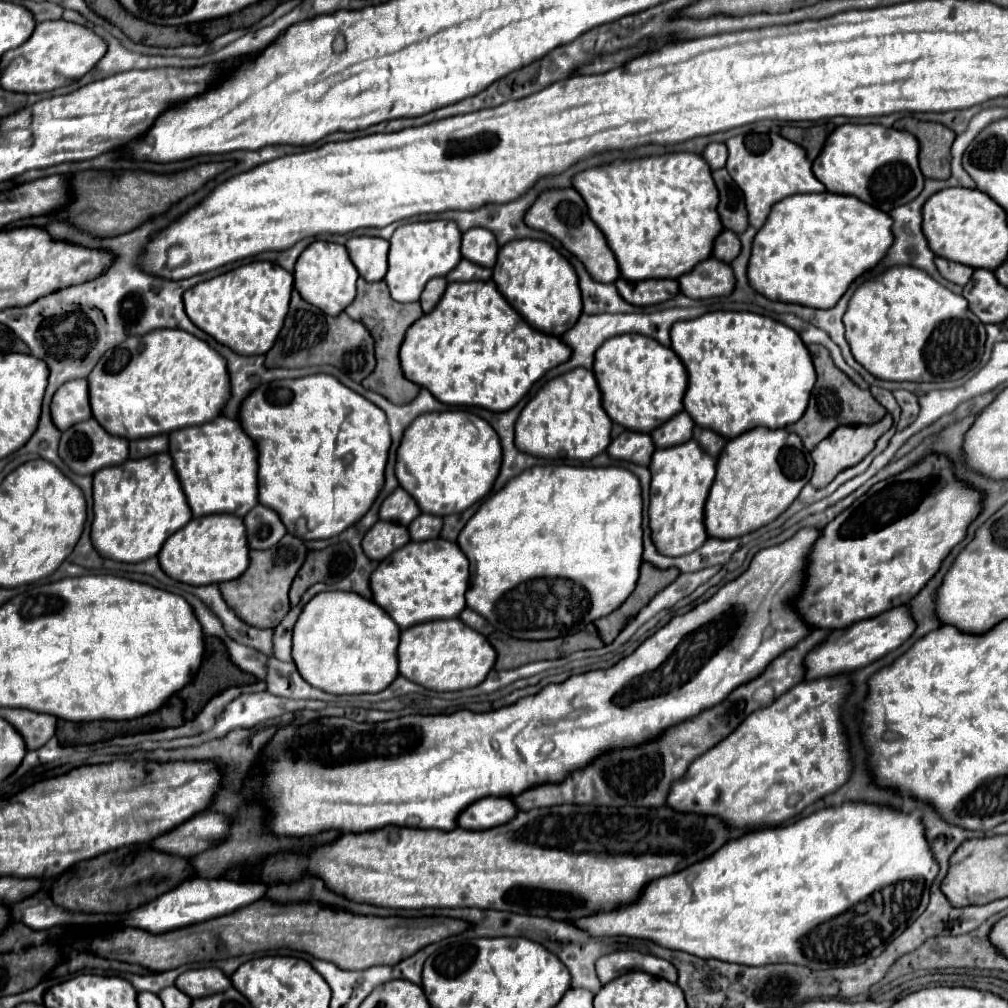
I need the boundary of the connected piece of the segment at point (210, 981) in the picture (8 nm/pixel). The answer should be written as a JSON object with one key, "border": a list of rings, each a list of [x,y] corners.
{"border":[[[198,968],[198,970],[182,972],[176,978],[176,986],[190,998],[202,998],[232,988],[232,982],[218,968]]]}

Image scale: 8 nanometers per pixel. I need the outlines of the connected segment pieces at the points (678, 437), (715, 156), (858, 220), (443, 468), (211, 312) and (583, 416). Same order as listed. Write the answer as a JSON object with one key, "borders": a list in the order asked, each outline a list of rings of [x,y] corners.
{"borders":[[[[682,410],[674,418],[670,418],[670,422],[664,422],[662,426],[658,426],[658,430],[650,432],[650,436],[656,448],[670,448],[688,442],[692,428],[694,428],[694,420],[690,418],[690,414],[686,414],[686,410]]],[[[708,144],[702,156],[704,156],[704,160],[710,164],[712,170],[724,168],[724,166],[726,166],[726,158],[728,158],[726,144]]],[[[796,194],[776,202],[752,242],[752,256],[748,266],[748,282],[762,296],[778,302],[792,302],[810,308],[830,308],[848,290],[850,282],[864,270],[878,264],[878,260],[892,246],[890,216],[860,202],[854,196]]],[[[430,412],[418,416],[404,432],[396,458],[400,486],[426,514],[448,516],[480,502],[494,486],[502,466],[502,446],[494,428],[468,412]]],[[[252,262],[200,282],[184,294],[184,310],[188,318],[220,344],[238,354],[266,354],[288,312],[292,292],[292,274],[274,262]]],[[[578,368],[550,380],[520,412],[516,422],[518,450],[542,458],[590,460],[610,444],[612,420],[602,408],[602,394],[592,370]]]]}

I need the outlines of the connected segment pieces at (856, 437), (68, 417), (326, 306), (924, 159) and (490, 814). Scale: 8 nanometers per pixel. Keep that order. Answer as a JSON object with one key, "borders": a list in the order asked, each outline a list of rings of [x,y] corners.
{"borders":[[[[886,414],[880,422],[870,424],[870,426],[838,426],[838,430],[834,430],[828,438],[824,438],[814,450],[812,450],[812,460],[814,460],[814,474],[810,484],[814,488],[822,488],[828,486],[834,476],[838,472],[842,472],[844,468],[850,468],[854,464],[858,464],[876,444],[876,440],[892,426],[892,416]]],[[[70,380],[52,398],[52,422],[58,430],[68,430],[70,426],[84,422],[92,416],[88,400],[88,382]]],[[[320,240],[312,242],[300,254],[294,268],[294,288],[308,304],[324,310],[330,316],[338,316],[354,300],[356,280],[358,280],[358,270],[350,262],[346,248],[334,242],[320,242]]],[[[914,116],[902,118],[904,130],[914,134],[920,144],[920,170],[924,178],[950,178],[950,146],[956,134],[936,122],[922,122]]],[[[482,798],[482,802],[474,802],[474,806],[468,806],[460,814],[458,826],[466,830],[488,830],[510,822],[516,812],[518,806],[510,798]]]]}

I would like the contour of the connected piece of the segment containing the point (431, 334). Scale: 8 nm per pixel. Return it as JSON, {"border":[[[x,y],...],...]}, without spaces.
{"border":[[[492,280],[488,282],[452,282],[448,284],[438,306],[416,320],[400,348],[402,370],[408,380],[430,390],[444,404],[482,406],[494,412],[506,412],[516,406],[548,370],[566,362],[570,348],[560,338],[542,334],[528,326],[520,314],[506,302]]]}

